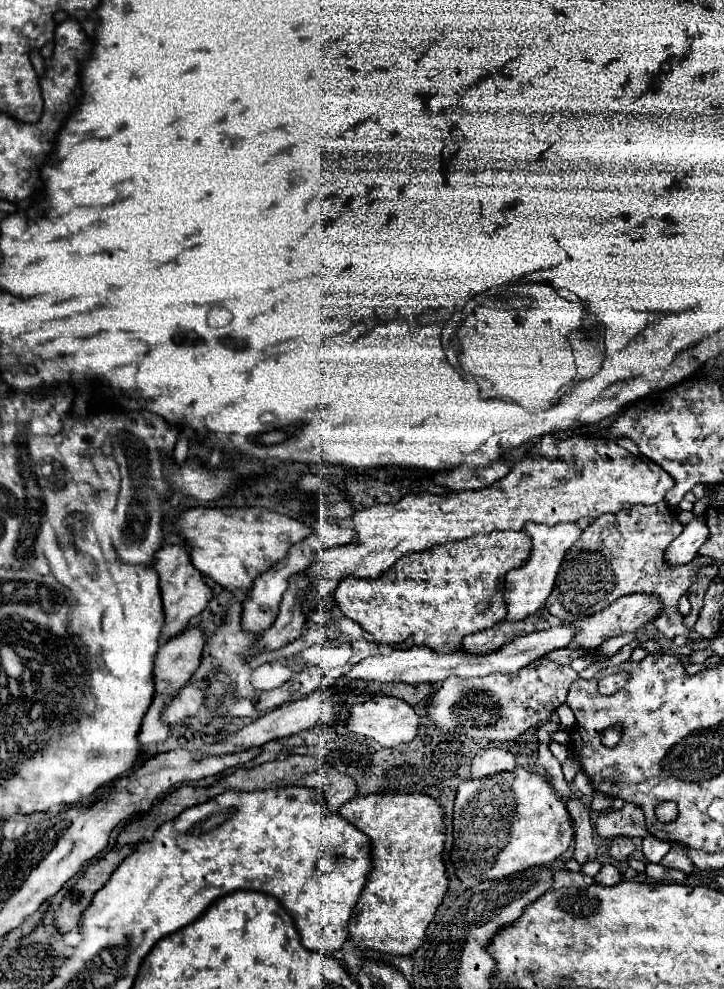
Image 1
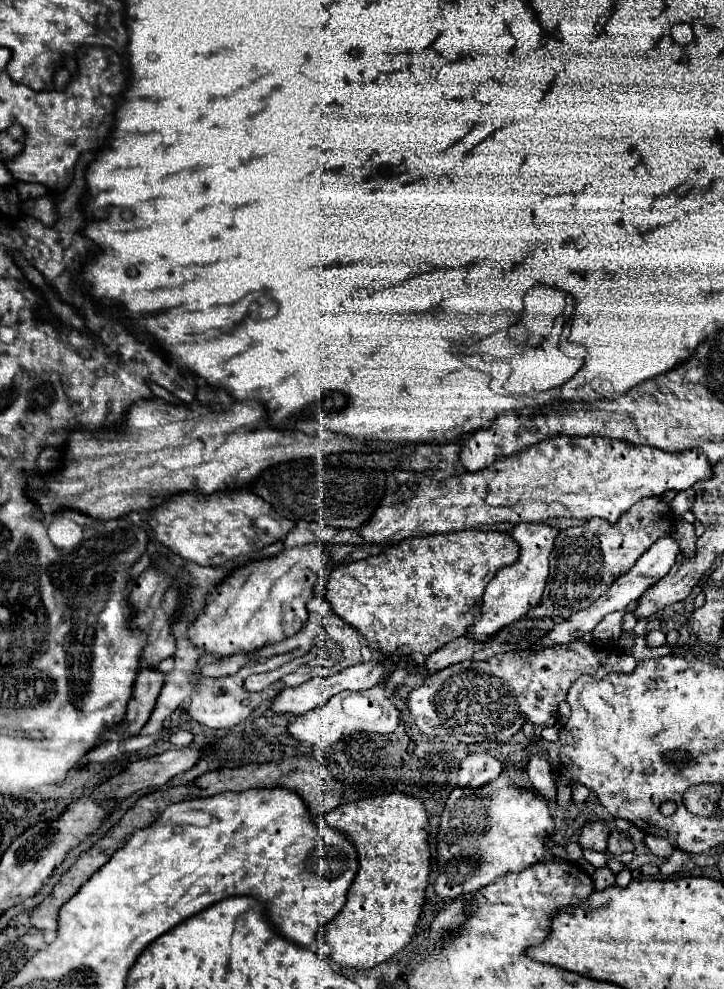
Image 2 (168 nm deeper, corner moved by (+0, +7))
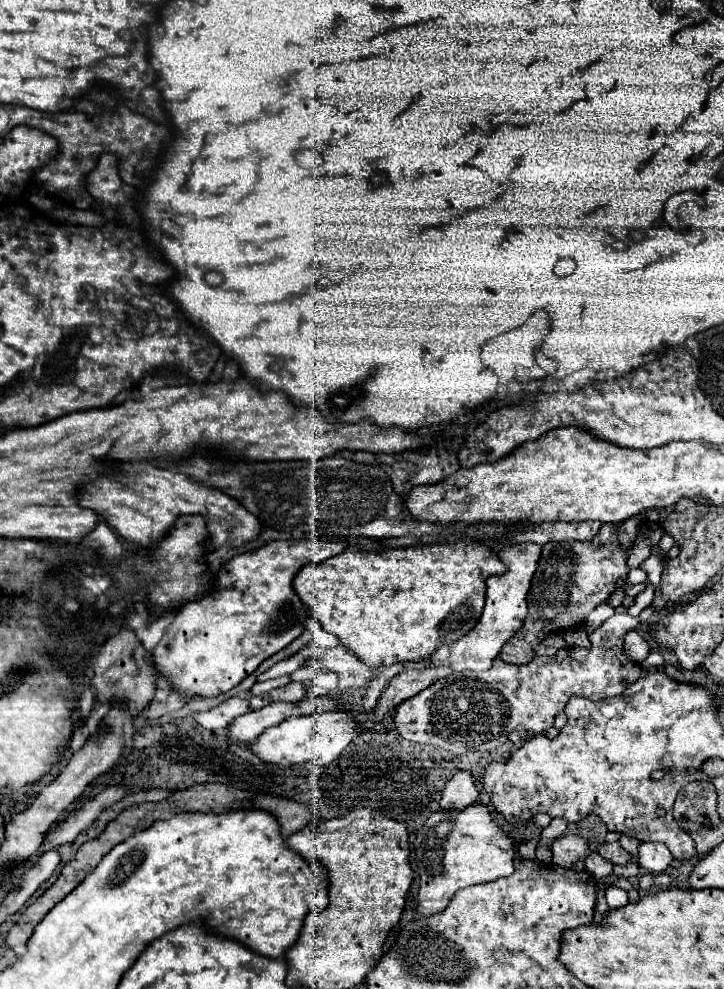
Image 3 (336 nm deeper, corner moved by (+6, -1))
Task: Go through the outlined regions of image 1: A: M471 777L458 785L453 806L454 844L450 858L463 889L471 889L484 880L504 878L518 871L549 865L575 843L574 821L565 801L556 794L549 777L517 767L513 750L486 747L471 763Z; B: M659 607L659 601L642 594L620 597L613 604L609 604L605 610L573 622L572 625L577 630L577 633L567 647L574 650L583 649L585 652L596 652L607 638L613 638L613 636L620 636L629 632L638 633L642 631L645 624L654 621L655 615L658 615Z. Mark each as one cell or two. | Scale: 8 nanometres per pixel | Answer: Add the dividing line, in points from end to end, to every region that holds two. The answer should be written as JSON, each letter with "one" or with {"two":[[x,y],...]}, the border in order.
{"A":{"two":[[517,767],[511,770],[497,771],[483,777],[471,777]]},"B":"one"}

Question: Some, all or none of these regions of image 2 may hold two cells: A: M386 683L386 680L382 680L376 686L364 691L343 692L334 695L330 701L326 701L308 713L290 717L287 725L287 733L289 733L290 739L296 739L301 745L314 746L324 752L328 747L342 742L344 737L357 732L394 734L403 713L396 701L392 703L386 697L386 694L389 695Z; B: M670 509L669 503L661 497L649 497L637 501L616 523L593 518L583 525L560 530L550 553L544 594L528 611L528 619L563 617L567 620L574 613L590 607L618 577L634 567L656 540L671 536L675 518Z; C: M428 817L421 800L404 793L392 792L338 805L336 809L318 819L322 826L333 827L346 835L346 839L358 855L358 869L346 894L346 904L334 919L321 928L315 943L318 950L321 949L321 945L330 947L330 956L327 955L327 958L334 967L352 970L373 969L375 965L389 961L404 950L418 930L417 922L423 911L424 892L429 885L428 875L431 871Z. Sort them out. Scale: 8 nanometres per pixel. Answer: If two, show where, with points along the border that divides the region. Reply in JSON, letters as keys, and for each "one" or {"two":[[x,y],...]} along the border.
{"A":"one","B":"one","C":"one"}

